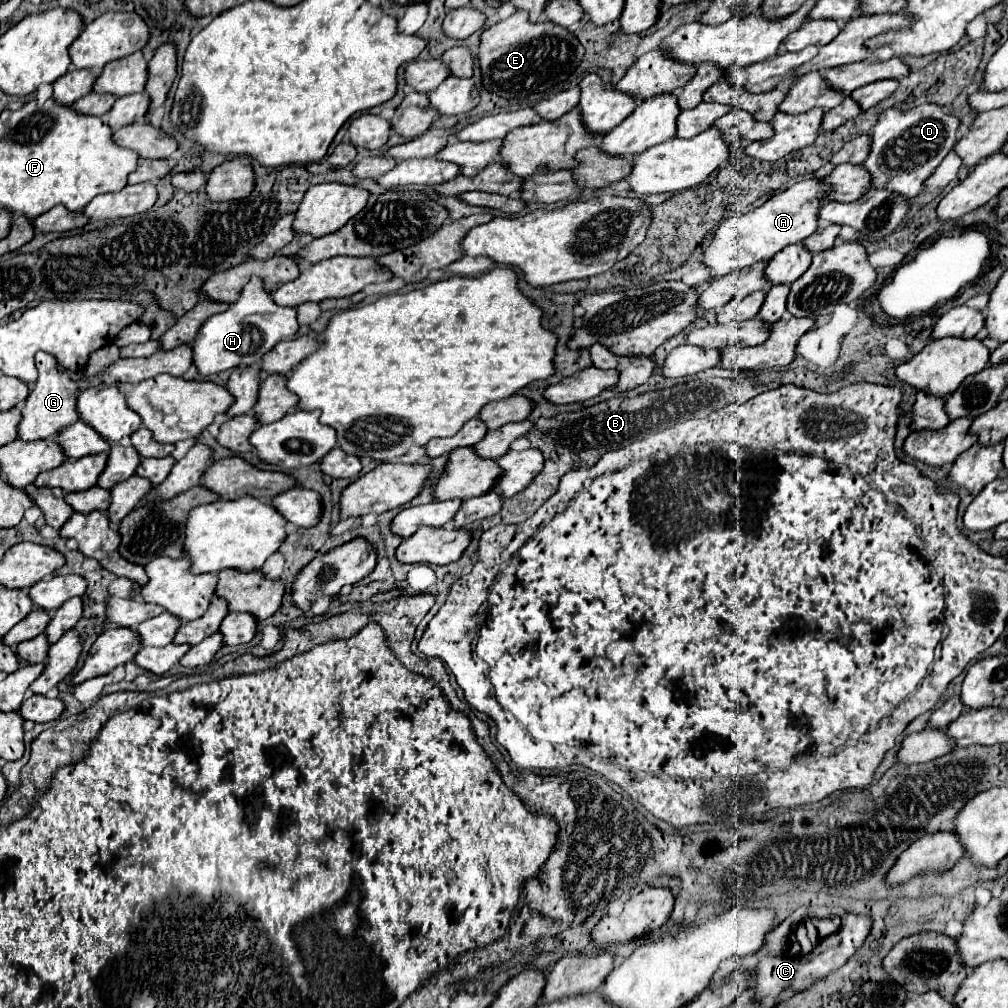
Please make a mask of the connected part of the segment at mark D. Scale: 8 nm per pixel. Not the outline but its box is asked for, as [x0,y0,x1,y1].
[863,104,959,200]

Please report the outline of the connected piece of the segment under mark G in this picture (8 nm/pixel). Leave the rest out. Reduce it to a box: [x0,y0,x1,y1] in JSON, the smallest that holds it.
[17,352,79,440]

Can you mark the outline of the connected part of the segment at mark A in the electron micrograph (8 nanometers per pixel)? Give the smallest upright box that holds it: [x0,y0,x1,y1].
[701,178,825,280]

